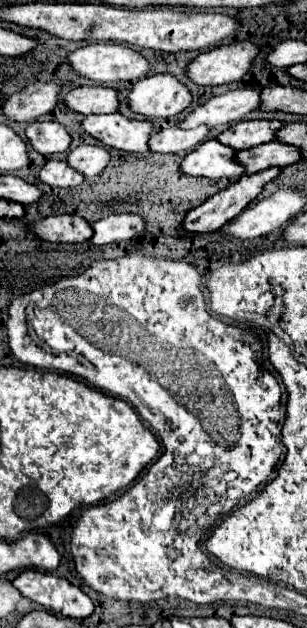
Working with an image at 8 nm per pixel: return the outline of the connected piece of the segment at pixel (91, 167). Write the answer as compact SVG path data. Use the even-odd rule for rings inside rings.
M80 144L70 152L66 162L72 168L80 170L86 178L90 178L90 176L98 176L106 168L106 164L110 162L110 154L106 148L98 144Z

